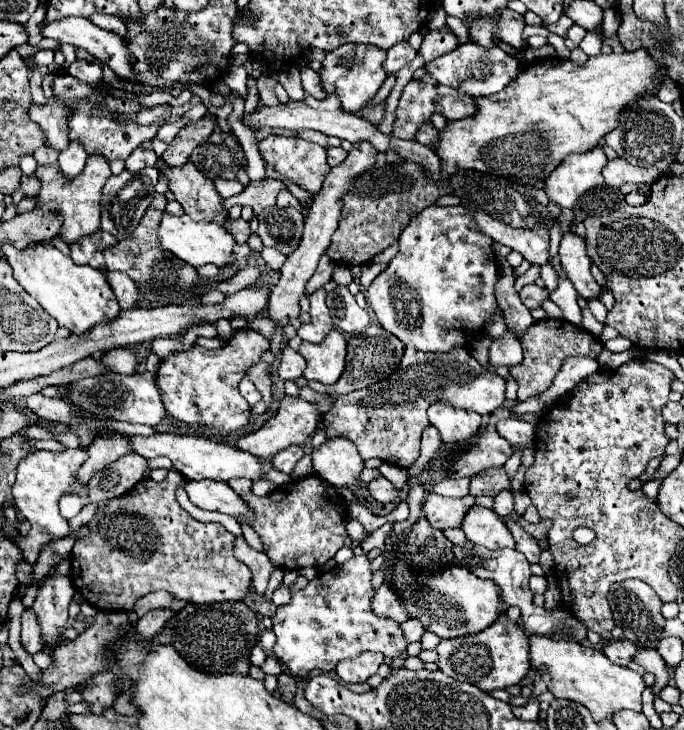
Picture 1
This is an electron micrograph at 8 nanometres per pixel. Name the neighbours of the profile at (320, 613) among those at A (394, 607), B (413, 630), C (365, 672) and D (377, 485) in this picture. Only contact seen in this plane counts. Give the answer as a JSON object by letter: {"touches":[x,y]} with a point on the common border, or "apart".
{"A":{"touches":[380,616]},"B":{"touches":[402,633]},"C":{"touches":[362,653]},"D":"apart"}

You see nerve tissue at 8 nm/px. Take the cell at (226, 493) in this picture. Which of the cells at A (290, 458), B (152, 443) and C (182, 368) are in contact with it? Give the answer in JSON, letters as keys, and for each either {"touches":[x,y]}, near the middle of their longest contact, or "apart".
{"A":"apart","B":{"touches":[208,478]},"C":"apart"}

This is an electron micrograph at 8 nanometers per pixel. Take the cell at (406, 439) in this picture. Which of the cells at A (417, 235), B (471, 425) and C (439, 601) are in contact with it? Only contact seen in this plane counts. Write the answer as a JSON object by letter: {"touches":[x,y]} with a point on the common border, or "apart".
{"A":{"touches":[435,351]},"B":{"touches":[451,405]},"C":"apart"}

